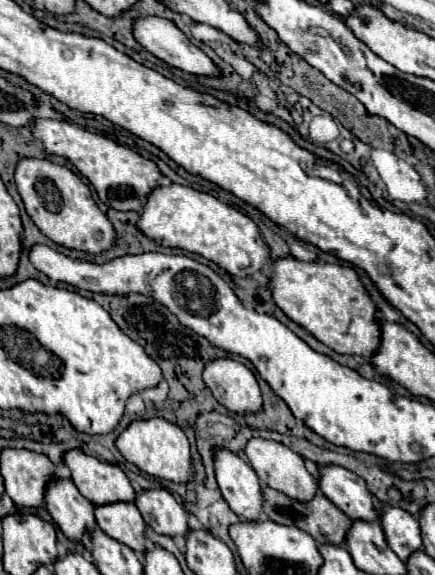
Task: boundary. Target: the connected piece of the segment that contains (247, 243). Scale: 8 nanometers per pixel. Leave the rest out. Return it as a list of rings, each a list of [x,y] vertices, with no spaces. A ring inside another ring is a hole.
[[[180,184],[156,186],[154,190],[150,190],[138,218],[138,228],[144,236],[160,246],[182,248],[200,254],[232,276],[240,278],[250,278],[254,272],[262,270],[270,254],[268,246],[258,234],[256,224],[248,216],[240,214],[232,206],[222,204],[210,194]]]

